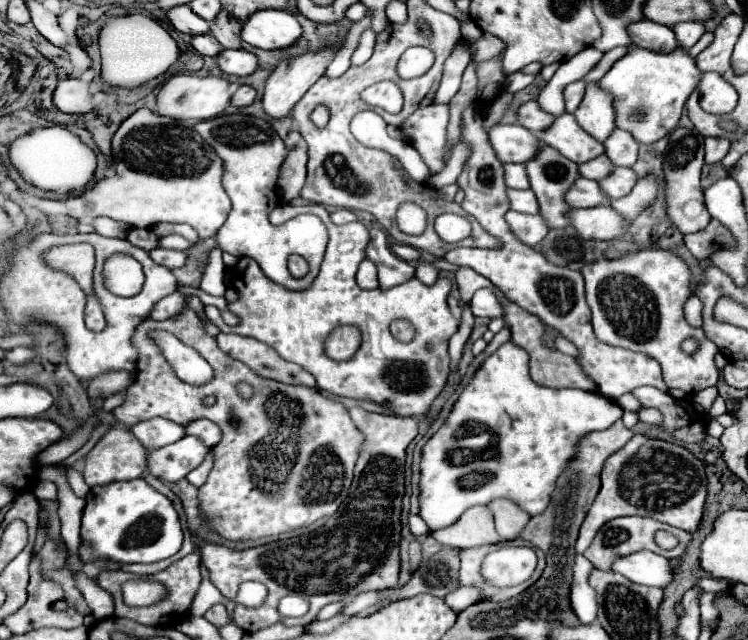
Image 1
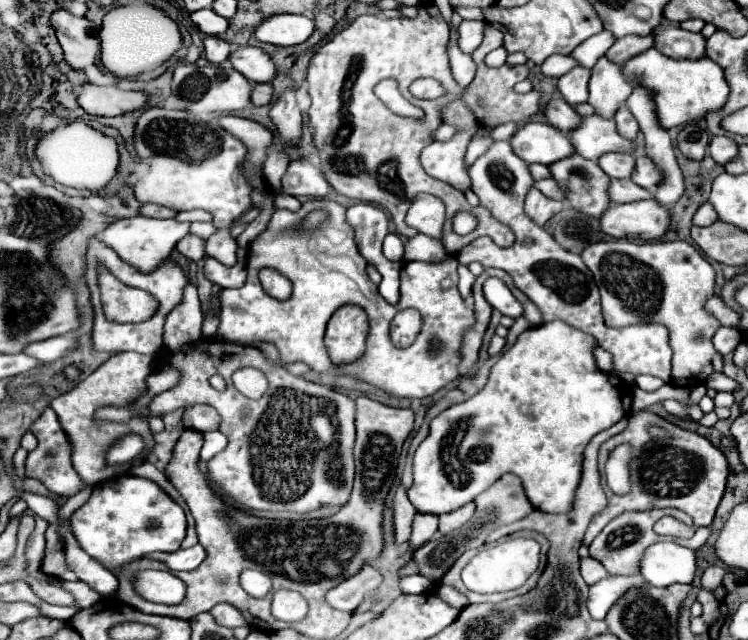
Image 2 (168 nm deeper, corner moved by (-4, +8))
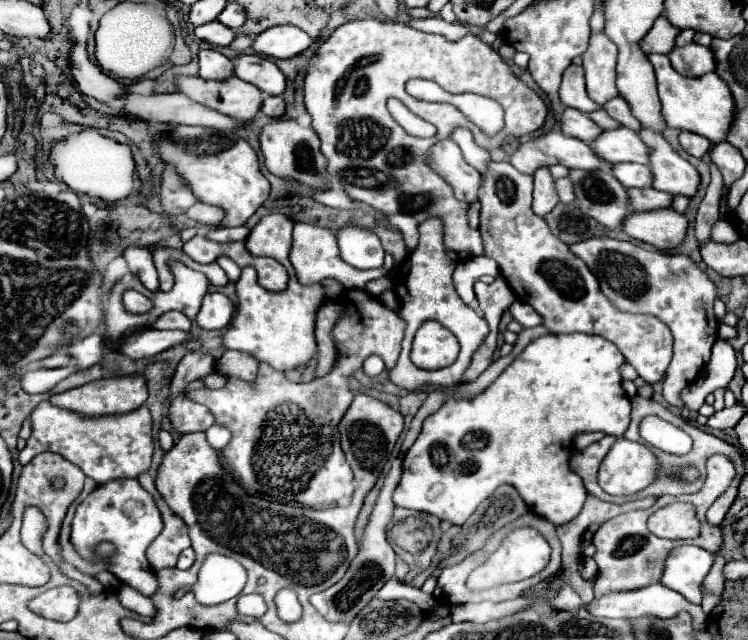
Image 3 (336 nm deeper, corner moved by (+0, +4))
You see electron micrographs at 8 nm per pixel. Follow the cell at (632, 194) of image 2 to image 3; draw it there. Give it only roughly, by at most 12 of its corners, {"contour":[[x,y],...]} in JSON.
{"contour":[[626,189],[634,211],[670,207],[670,193]]}

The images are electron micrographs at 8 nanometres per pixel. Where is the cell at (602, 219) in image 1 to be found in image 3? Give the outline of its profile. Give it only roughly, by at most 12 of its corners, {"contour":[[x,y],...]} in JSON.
{"contour":[[674,209],[632,211],[620,231],[660,251],[686,235]]}

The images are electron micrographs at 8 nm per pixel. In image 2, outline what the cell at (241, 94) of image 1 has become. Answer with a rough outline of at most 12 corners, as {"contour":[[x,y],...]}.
{"contour":[[270,83],[254,85],[252,103],[268,105],[272,101]]}

